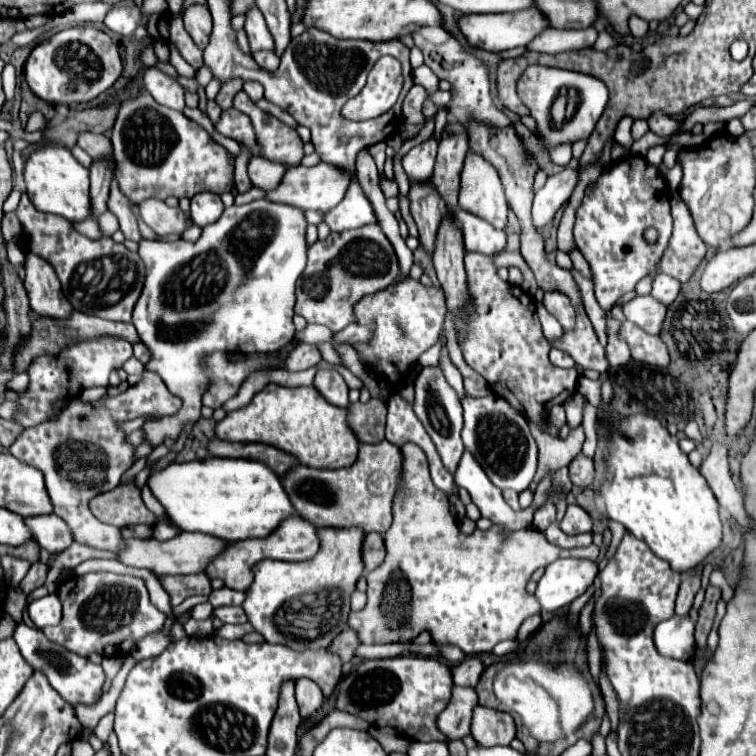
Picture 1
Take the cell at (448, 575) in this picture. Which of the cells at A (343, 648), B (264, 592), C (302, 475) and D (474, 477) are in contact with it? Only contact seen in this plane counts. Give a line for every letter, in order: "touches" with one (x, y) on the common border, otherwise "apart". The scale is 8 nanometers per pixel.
A: touches (355, 632)
B: touches (348, 618)
C: touches (397, 489)
D: touches (512, 532)

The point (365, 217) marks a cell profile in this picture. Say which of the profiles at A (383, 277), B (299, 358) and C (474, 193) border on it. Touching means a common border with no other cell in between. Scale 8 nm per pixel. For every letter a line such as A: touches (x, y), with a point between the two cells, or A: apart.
A: touches (354, 228)
B: apart
C: apart

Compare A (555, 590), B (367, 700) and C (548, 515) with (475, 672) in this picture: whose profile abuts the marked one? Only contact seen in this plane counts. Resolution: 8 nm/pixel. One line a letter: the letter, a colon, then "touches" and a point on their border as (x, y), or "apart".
A: apart
B: touches (451, 675)
C: apart

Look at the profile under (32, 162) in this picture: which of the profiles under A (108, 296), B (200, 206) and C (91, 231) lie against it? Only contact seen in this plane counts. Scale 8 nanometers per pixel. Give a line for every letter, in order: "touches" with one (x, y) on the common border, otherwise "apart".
A: touches (46, 212)
B: apart
C: touches (84, 220)

